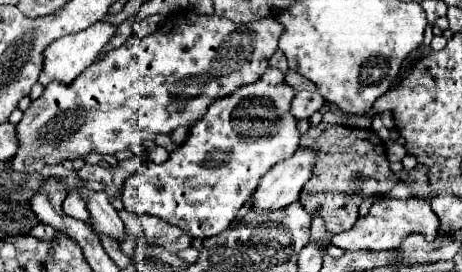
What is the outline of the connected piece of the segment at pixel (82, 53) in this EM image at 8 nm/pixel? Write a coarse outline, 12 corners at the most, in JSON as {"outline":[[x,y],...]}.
{"outline":[[98,21],[44,49],[38,81],[74,81],[116,27]]}

